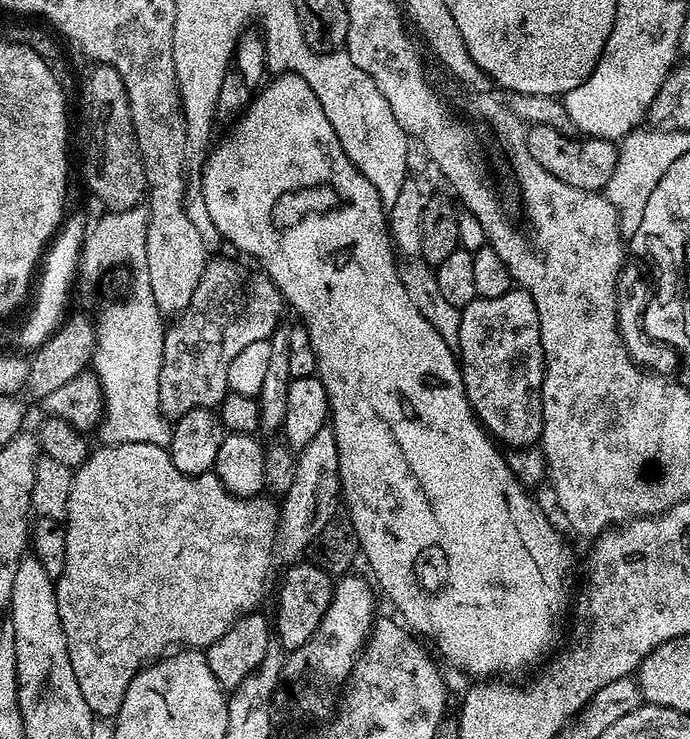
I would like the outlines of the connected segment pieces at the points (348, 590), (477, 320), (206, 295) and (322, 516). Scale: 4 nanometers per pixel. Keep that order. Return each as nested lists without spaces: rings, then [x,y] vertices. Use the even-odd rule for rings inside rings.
[[[345,574],[335,581],[332,601],[318,630],[297,652],[287,657],[286,672],[289,677],[309,676],[316,688],[324,688],[327,684],[340,686],[347,681],[352,665],[356,663],[357,656],[363,652],[364,645],[368,642],[374,617],[377,615],[377,593],[373,585],[368,585],[360,576],[352,575]]]
[[[513,286],[499,298],[468,303],[460,313],[458,363],[468,401],[484,431],[501,445],[509,444],[509,449],[531,449],[542,430],[540,387],[544,381],[544,351],[534,298]]]
[[[220,258],[209,259],[194,298],[164,333],[158,398],[161,410],[169,418],[178,418],[195,408],[219,406],[230,391],[230,362],[246,346],[269,339],[281,323],[280,311],[286,308],[283,296],[263,271],[251,272],[236,260],[216,259]]]
[[[326,426],[322,430],[318,430],[318,434],[314,434],[314,438],[310,438],[310,442],[306,442],[304,448],[299,449],[296,458],[296,469],[294,470],[294,482],[278,504],[280,521],[276,527],[276,551],[274,556],[279,563],[281,560],[281,565],[291,566],[307,553],[308,547],[312,545],[312,539],[318,534],[322,534],[326,522],[330,522],[332,517],[337,515],[338,501],[341,496],[338,442],[334,438],[334,430],[331,426]]]

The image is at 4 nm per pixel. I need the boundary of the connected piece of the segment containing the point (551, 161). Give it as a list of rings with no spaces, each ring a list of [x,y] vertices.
[[[533,124],[527,129],[524,141],[530,150],[530,158],[534,158],[538,166],[550,170],[554,178],[562,178],[566,186],[599,193],[606,188],[608,179],[614,173],[618,148],[611,140],[581,138],[576,134],[565,134],[550,125]]]

